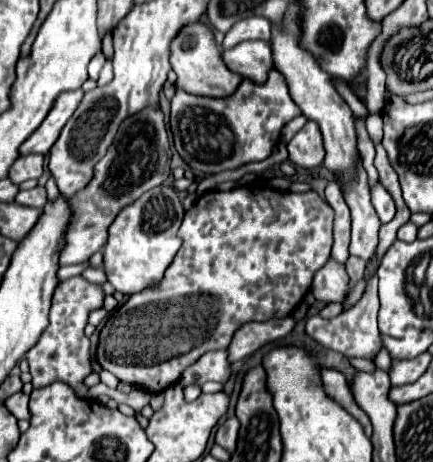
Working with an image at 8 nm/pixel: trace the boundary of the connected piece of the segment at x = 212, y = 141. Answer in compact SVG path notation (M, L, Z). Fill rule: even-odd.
M272 68L264 84L244 78L238 90L228 98L202 98L178 88L172 98L170 128L174 134L174 148L192 170L218 174L266 160L278 142L282 126L300 114L300 108L290 98L286 80Z

